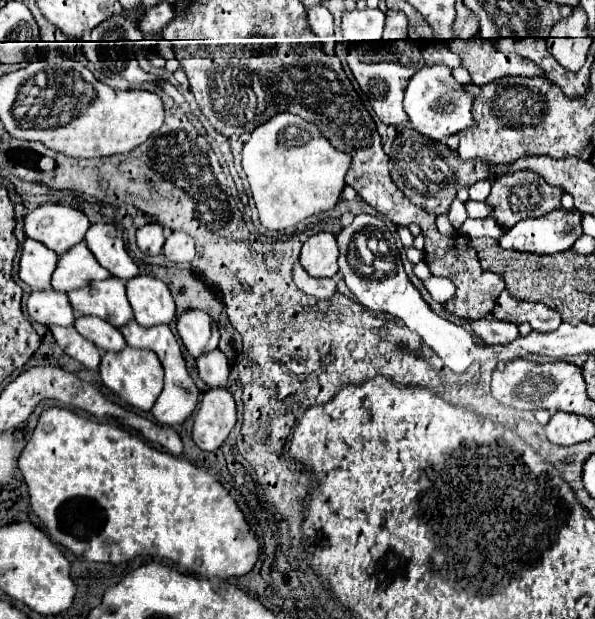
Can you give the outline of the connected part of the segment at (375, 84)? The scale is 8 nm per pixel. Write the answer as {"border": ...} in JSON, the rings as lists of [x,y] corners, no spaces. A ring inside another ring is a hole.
{"border":[[[410,40],[364,44],[364,46],[352,48],[346,56],[346,62],[354,78],[358,80],[362,92],[368,96],[380,122],[394,128],[402,128],[404,124],[408,124],[408,114],[402,108],[402,100],[404,100],[404,90],[408,86],[408,80],[424,66],[420,48]],[[374,60],[380,60],[380,62],[374,62]]]}

